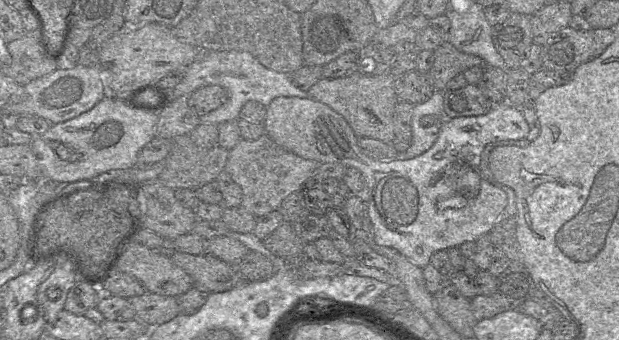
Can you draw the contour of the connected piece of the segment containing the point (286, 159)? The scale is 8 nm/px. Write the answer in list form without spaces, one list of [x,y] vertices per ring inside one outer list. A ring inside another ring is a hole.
[[[264,134],[257,140],[240,140],[230,150],[224,171],[242,189],[240,207],[258,218],[278,210],[288,195],[300,191],[308,179],[316,176],[319,165],[281,148]]]

